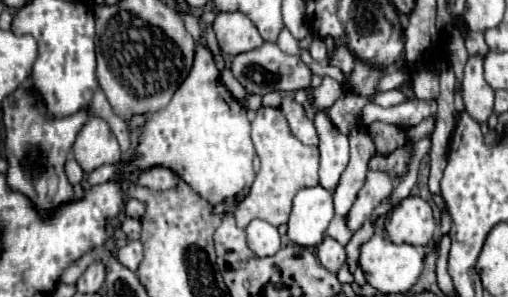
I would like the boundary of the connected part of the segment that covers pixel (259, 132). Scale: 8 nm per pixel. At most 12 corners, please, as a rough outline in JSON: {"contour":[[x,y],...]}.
{"contour":[[284,113],[252,123],[260,171],[234,209],[278,227],[294,195],[318,185],[320,153],[292,135]]}

